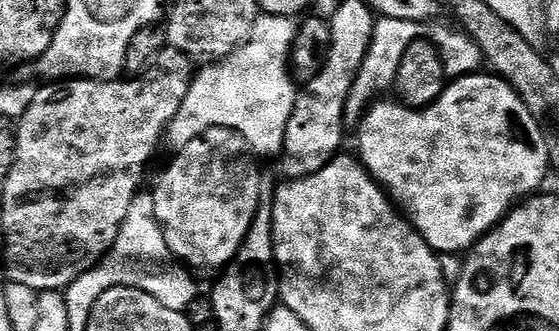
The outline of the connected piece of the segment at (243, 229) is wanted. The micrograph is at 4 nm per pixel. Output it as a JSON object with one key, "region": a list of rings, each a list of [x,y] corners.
{"region":[[[211,127],[176,155],[179,156],[168,165],[167,172],[153,188],[155,220],[163,230],[167,248],[178,262],[196,272],[222,272],[241,249],[259,208],[259,194],[265,186],[265,179],[259,176],[256,156],[249,150],[247,142],[228,127]]]}

